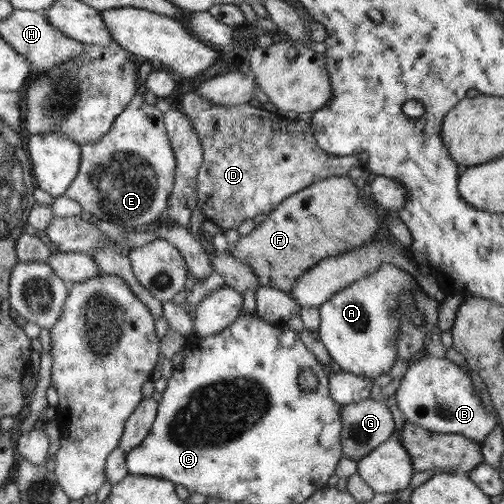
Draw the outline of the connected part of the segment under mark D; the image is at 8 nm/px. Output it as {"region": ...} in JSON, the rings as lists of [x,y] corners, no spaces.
{"region":[[[193,91],[184,94],[182,98],[182,112],[186,114],[188,119],[190,119],[190,123],[194,125],[194,129],[196,129],[196,133],[198,133],[198,137],[200,137],[202,149],[204,149],[204,162],[202,162],[198,176],[196,176],[196,189],[198,189],[198,206],[196,206],[196,208],[201,210],[206,220],[214,222],[214,224],[217,224],[217,226],[224,232],[231,228],[236,230],[238,226],[240,226],[244,220],[248,220],[248,218],[253,219],[255,216],[258,216],[258,214],[272,212],[272,210],[276,208],[276,205],[280,204],[280,202],[288,198],[288,196],[318,182],[319,180],[324,180],[330,177],[347,176],[352,168],[359,166],[357,155],[336,156],[335,154],[324,152],[324,149],[320,148],[318,143],[316,143],[310,123],[295,118],[292,115],[277,112],[268,106],[254,107],[251,106],[249,102],[230,106],[214,105],[214,103],[206,101],[202,95],[198,95],[196,91]]]}

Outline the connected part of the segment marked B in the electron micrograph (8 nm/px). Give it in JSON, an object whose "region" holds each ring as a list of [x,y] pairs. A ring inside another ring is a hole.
{"region":[[[425,354],[419,360],[410,362],[393,398],[396,407],[404,414],[407,422],[418,424],[420,428],[430,432],[464,435],[482,444],[492,429],[496,427],[496,416],[482,402],[480,394],[472,382],[471,375],[466,374],[462,367],[446,358],[436,358],[436,356]]]}

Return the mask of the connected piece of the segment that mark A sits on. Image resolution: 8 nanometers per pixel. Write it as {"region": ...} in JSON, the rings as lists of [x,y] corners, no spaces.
{"region":[[[381,265],[377,272],[336,292],[319,307],[320,340],[342,371],[350,371],[374,381],[392,368],[396,358],[397,337],[404,312],[397,308],[397,295],[419,288],[418,282],[398,268]]]}

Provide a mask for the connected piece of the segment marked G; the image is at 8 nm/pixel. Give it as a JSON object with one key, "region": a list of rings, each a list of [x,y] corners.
{"region":[[[367,399],[342,409],[342,456],[361,459],[398,430],[397,415],[387,404]]]}

